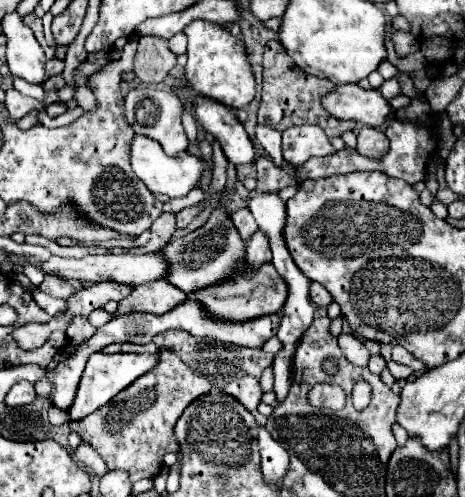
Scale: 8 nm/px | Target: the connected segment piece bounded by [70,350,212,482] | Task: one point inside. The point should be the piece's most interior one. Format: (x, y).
(133, 432)

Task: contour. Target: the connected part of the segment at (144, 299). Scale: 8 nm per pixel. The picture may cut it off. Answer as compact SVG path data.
M154 280L136 286L128 298L118 302L114 316L120 316L124 312L164 314L186 300L186 292L180 292L180 288L176 288L174 284L168 284L168 280Z

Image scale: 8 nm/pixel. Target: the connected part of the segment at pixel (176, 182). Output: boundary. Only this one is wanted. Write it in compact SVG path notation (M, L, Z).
M134 134L132 142L130 142L130 164L134 174L156 194L166 194L170 198L178 198L178 196L186 196L200 180L202 170L204 170L204 162L188 152L182 152L178 156L166 156L166 152L160 148L160 144L156 144L156 140L148 138L148 136L140 136Z

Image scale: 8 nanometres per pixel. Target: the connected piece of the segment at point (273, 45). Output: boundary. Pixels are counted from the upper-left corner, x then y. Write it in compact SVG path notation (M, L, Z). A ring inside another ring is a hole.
M270 40L264 48L264 90L262 90L262 102L258 110L258 124L270 126L278 132L284 132L290 126L302 126L302 124L318 124L324 128L326 136L342 136L346 130L354 130L354 122L342 122L330 116L322 104L320 94L332 90L332 84L328 80L310 76L302 72L294 60L284 52L282 44L278 40Z

